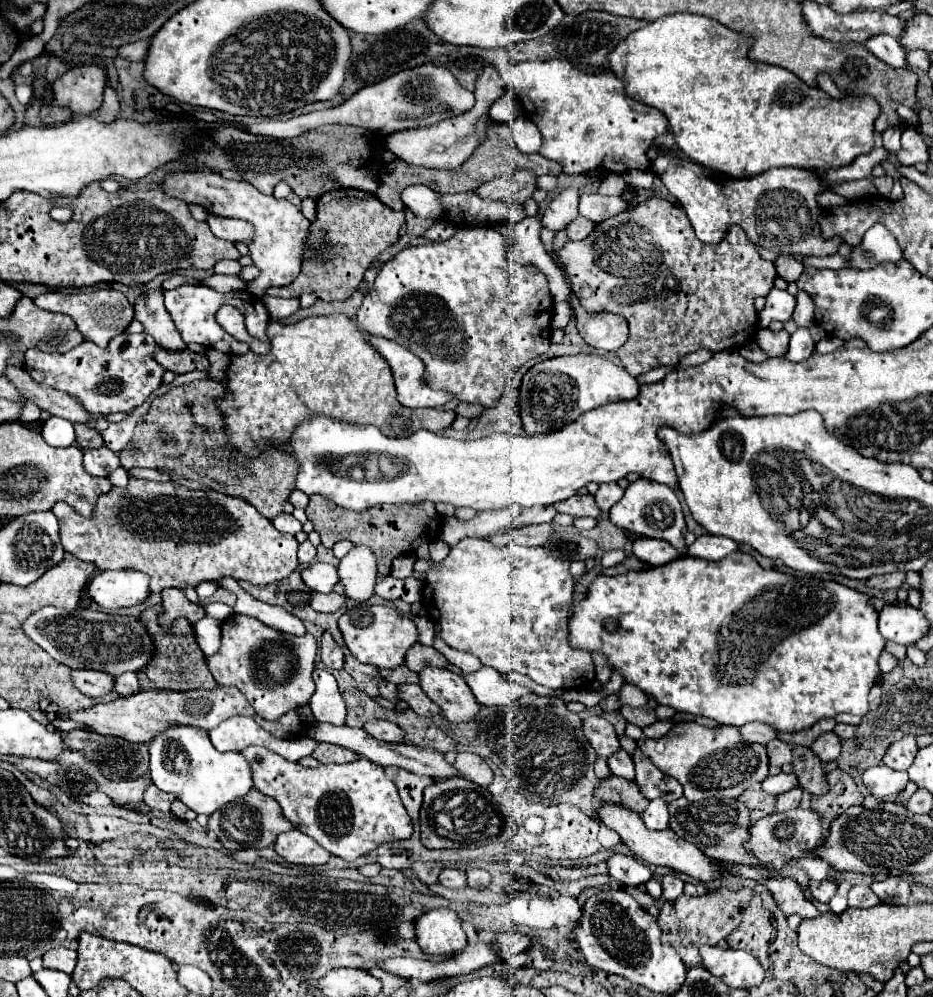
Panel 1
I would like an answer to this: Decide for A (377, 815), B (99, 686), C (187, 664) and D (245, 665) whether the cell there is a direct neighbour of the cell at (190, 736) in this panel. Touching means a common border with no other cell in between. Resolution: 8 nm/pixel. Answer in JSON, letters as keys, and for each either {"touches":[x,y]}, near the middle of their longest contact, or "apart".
{"A":{"touches":[250,768]},"B":"apart","C":"apart","D":"apart"}

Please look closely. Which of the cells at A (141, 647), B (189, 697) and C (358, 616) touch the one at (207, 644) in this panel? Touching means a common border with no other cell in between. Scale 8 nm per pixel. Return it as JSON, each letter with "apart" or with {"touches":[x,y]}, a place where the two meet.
{"A":"apart","B":"apart","C":"apart"}

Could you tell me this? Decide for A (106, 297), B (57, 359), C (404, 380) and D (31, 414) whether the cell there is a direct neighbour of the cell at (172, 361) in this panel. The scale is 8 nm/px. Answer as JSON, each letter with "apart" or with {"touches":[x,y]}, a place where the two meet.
{"A":"apart","B":{"touches":[156,360]},"C":"apart","D":"apart"}

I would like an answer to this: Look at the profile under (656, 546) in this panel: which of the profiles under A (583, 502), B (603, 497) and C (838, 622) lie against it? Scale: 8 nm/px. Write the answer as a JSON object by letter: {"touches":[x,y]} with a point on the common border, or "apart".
{"A":"apart","B":"apart","C":{"touches":[667,562]}}

